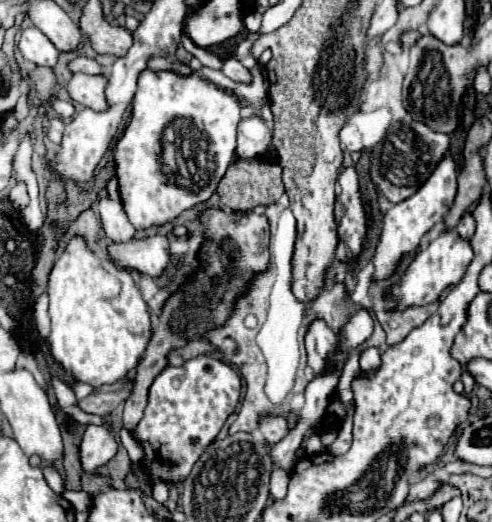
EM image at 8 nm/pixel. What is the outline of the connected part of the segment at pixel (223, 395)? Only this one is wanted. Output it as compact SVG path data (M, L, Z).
M196 356L182 366L164 368L150 386L148 406L134 436L142 444L146 458L144 466L154 478L152 494L158 502L166 502L172 482L184 482L196 460L208 444L218 436L226 418L234 412L240 398L238 374L212 356Z

